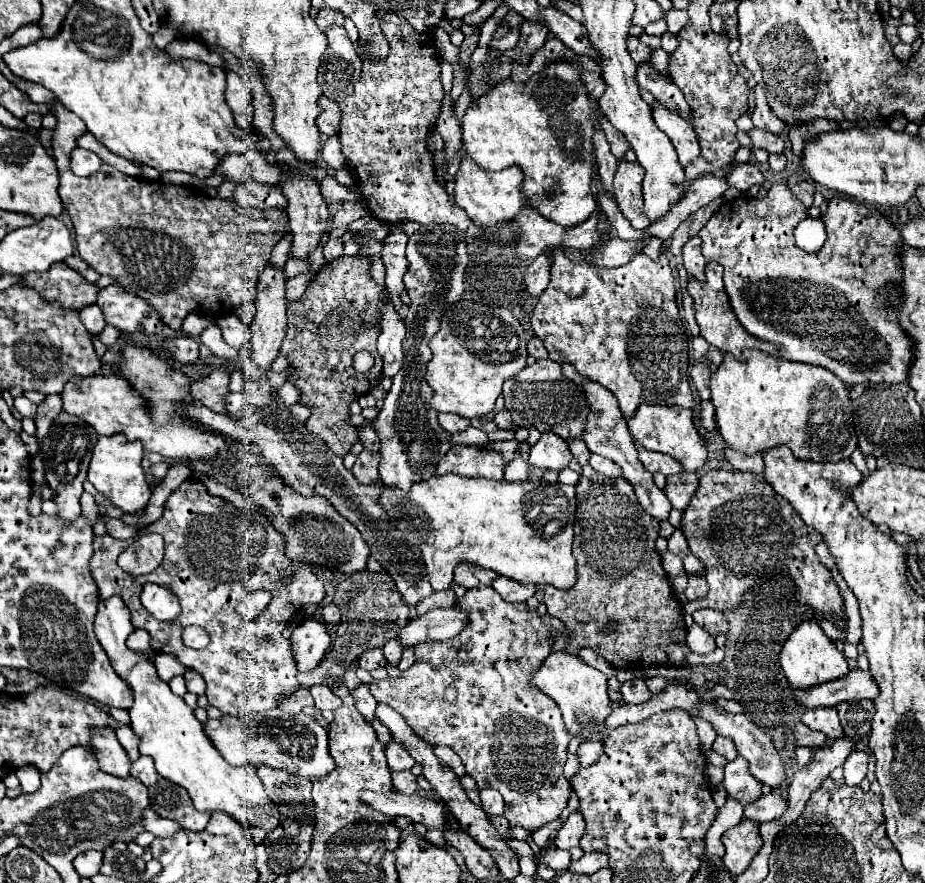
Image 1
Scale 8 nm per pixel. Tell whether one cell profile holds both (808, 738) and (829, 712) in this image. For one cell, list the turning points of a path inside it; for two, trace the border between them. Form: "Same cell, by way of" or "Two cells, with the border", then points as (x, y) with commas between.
Two cells, with the border (800, 722), (802, 722), (804, 725), (806, 725), (806, 727), (809, 727), (810, 729), (820, 731), (820, 733), (824, 733), (824, 735), (829, 740)

